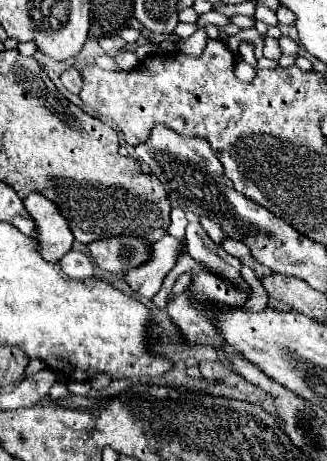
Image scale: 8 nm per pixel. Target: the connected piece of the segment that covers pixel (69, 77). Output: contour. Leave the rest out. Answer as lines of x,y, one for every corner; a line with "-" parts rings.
75,68
65,70
65,72
61,74
61,82
63,82
63,86
65,86
69,92
77,94
77,92
81,90
81,74
79,74
79,70
75,70

